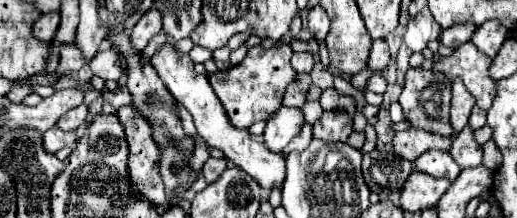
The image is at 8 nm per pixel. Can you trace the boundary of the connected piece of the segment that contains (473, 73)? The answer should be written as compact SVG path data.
M466 42L450 56L442 56L432 66L432 72L444 74L450 84L454 78L460 78L468 92L476 98L476 106L488 110L492 106L492 98L496 96L496 82L488 76L490 62L492 60L486 54L478 52L474 44Z

